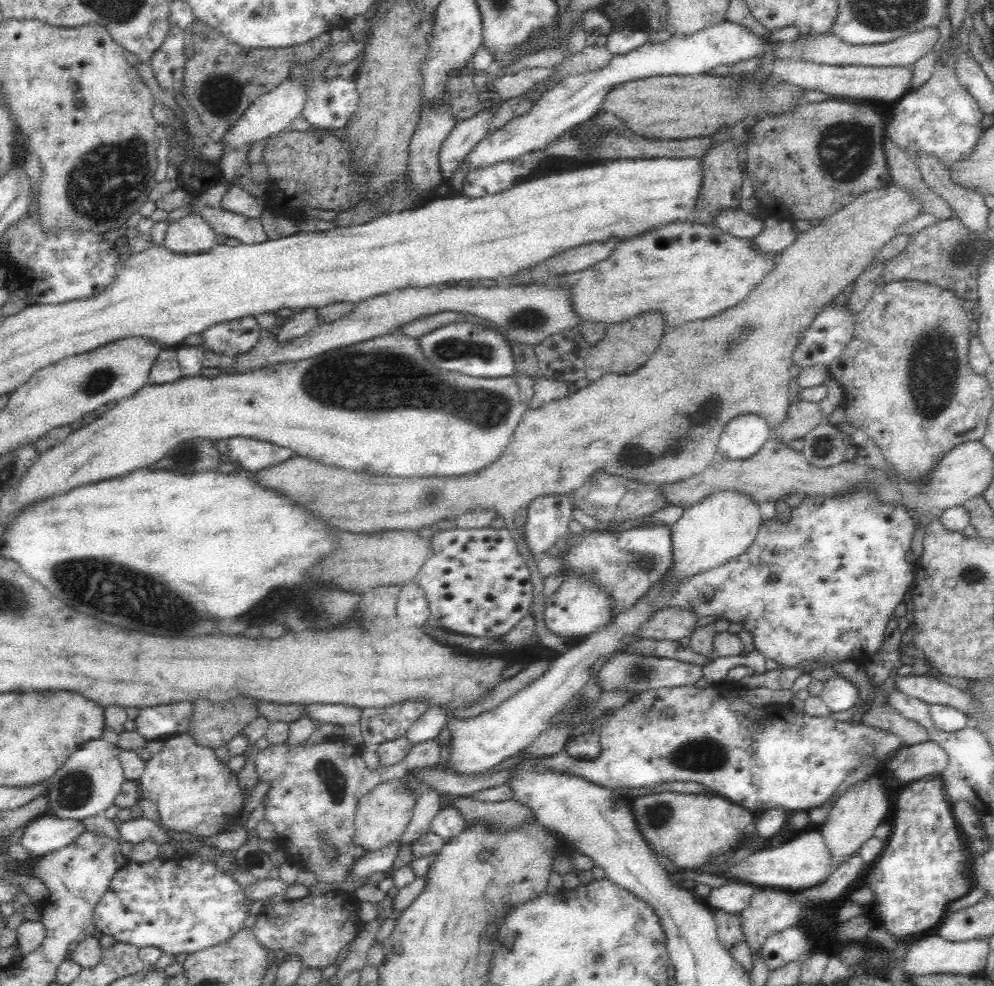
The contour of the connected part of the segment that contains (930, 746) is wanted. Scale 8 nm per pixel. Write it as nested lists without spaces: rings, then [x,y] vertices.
[[[934,741],[902,747],[884,764],[900,784],[924,779],[928,774],[940,776],[948,766],[948,753]]]

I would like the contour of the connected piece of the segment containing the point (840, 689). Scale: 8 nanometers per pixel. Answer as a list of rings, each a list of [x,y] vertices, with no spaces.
[[[838,675],[824,682],[822,701],[828,706],[830,713],[844,712],[858,701],[858,690],[846,677]]]

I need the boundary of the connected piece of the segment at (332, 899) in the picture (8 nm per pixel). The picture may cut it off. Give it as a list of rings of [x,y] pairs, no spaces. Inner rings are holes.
[[[337,890],[328,891],[324,897],[306,895],[296,900],[285,899],[274,903],[263,900],[265,905],[251,928],[266,950],[284,950],[301,958],[306,968],[324,969],[334,964],[340,950],[350,944],[359,933],[361,921],[357,908],[360,902],[352,894]]]

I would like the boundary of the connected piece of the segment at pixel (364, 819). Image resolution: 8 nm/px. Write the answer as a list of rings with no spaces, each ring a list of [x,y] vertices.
[[[404,777],[377,784],[359,800],[355,814],[355,842],[365,851],[378,851],[400,841],[411,821],[414,797],[404,787]]]

